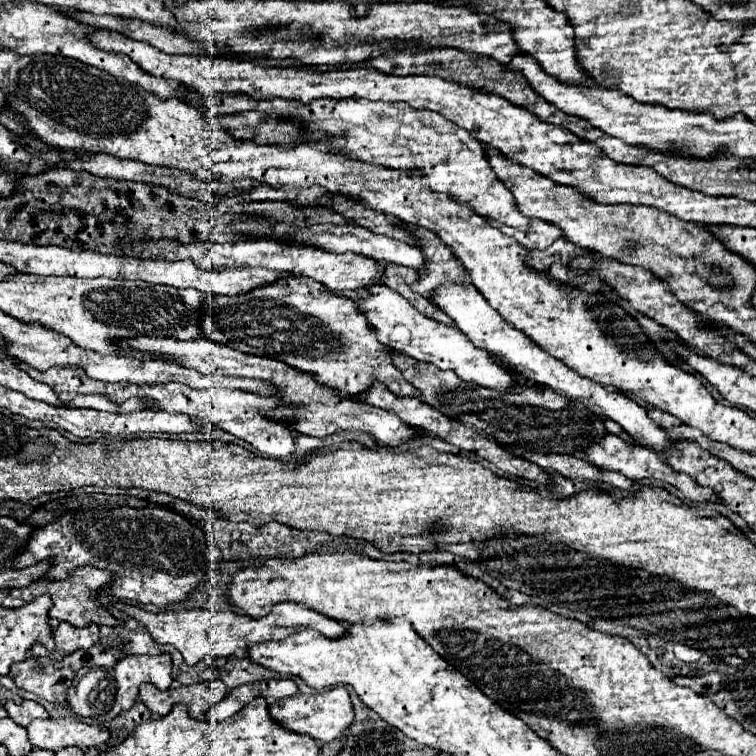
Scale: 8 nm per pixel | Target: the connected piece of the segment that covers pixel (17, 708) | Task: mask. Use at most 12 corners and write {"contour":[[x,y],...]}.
{"contour":[[6,701],[8,717],[26,727],[36,717],[48,717],[48,711],[36,701],[14,705]]}

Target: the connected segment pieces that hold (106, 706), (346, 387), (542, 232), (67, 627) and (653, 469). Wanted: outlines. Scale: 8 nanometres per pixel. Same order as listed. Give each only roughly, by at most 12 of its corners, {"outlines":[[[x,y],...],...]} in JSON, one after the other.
{"outlines":[[[128,655],[68,689],[72,711],[110,721],[142,683],[166,691],[172,659]],[[288,277],[206,299],[202,331],[338,393],[420,399],[356,301]],[[530,219],[526,233],[498,225],[522,247],[548,249],[562,237],[558,227]],[[60,623],[54,629],[56,649],[42,643],[32,647],[34,657],[64,659],[88,649],[100,639],[98,625],[72,627]],[[610,433],[586,459],[632,481],[670,481],[658,453]]]}

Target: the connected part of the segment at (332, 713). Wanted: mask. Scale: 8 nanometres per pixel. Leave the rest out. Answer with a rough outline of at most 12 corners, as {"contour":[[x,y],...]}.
{"contour":[[346,687],[270,705],[290,731],[322,743],[354,719]]}

